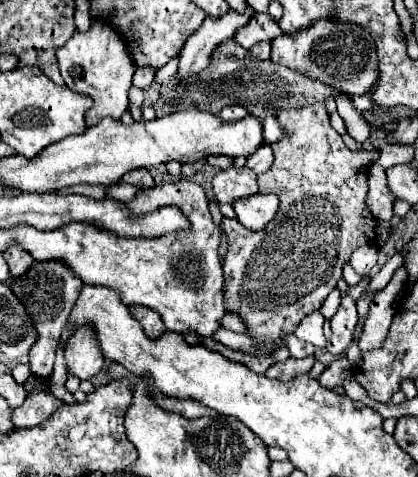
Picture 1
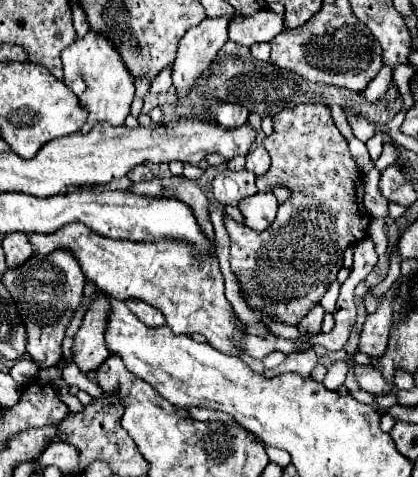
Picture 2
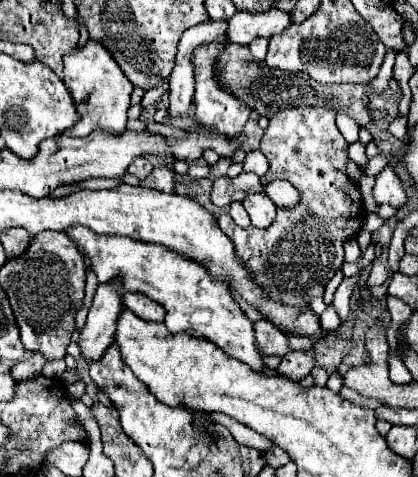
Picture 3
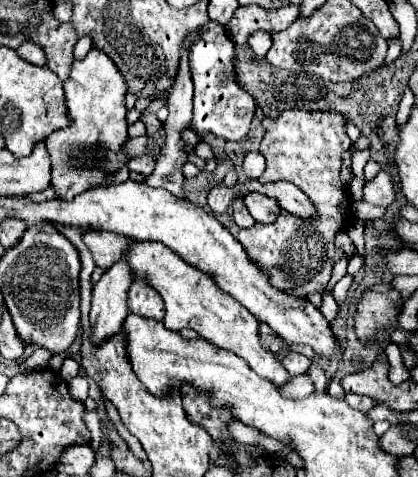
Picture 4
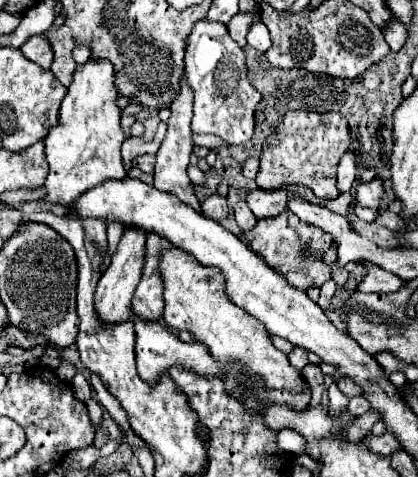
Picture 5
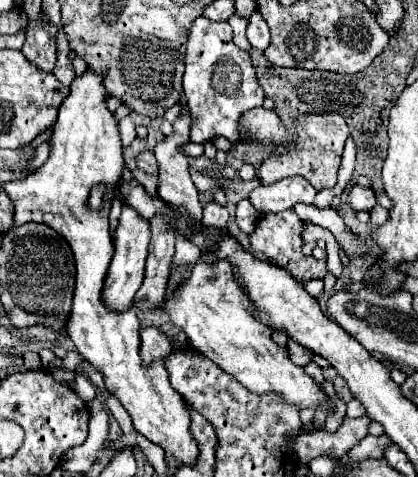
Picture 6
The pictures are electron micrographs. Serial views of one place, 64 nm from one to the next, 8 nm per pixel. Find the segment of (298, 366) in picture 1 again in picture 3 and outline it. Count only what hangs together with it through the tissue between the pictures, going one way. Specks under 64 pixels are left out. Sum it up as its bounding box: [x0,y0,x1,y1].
[278,350,314,380]

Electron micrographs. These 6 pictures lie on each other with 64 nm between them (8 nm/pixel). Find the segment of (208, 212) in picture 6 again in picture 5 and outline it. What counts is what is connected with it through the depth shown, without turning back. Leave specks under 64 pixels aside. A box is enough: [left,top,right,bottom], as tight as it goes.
[202,194,229,222]

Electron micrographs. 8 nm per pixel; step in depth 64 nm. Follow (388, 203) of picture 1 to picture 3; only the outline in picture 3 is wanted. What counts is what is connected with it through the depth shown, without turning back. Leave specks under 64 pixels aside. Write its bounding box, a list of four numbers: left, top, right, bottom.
[358,176,376,212]

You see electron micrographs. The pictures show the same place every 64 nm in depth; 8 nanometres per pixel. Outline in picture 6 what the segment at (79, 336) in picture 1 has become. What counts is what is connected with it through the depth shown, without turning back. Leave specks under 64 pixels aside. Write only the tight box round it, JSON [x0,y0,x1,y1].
[104,204,150,310]

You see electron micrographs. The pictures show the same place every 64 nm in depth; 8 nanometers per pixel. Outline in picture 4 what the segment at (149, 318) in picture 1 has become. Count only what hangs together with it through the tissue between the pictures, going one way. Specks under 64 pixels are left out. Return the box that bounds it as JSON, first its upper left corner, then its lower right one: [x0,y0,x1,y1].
[128,280,164,318]

